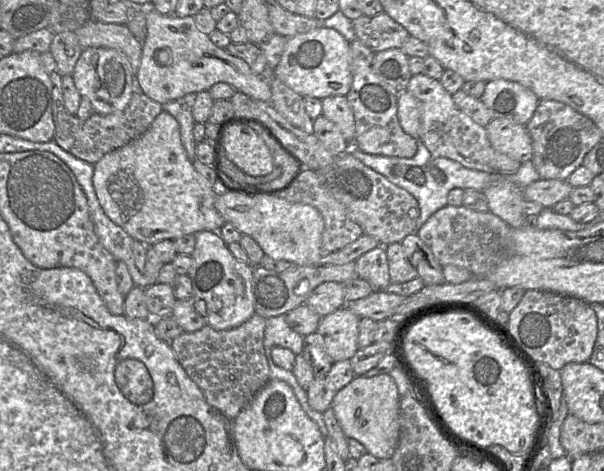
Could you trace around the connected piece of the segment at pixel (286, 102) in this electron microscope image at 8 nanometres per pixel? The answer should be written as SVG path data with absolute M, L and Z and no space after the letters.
M274 72L274 78L272 82L270 83L271 92L272 92L272 98L271 98L271 104L275 107L275 109L293 126L299 128L300 130L304 131L307 134L313 134L313 121L310 116L307 114L305 105L304 105L304 97L302 97L300 94L293 91L291 88L289 88L287 85L285 85L280 79L275 77Z

